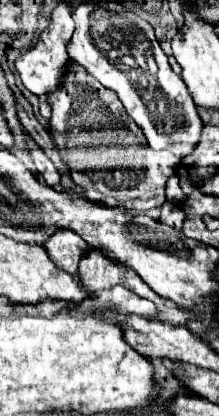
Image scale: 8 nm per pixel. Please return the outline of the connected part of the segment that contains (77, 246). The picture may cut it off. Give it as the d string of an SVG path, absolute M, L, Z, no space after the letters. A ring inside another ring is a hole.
M59 230L57 234L53 234L45 242L45 248L47 248L47 254L49 254L51 262L57 268L65 270L67 274L77 274L79 260L89 250L89 246L83 242L83 238L79 238L71 230Z

